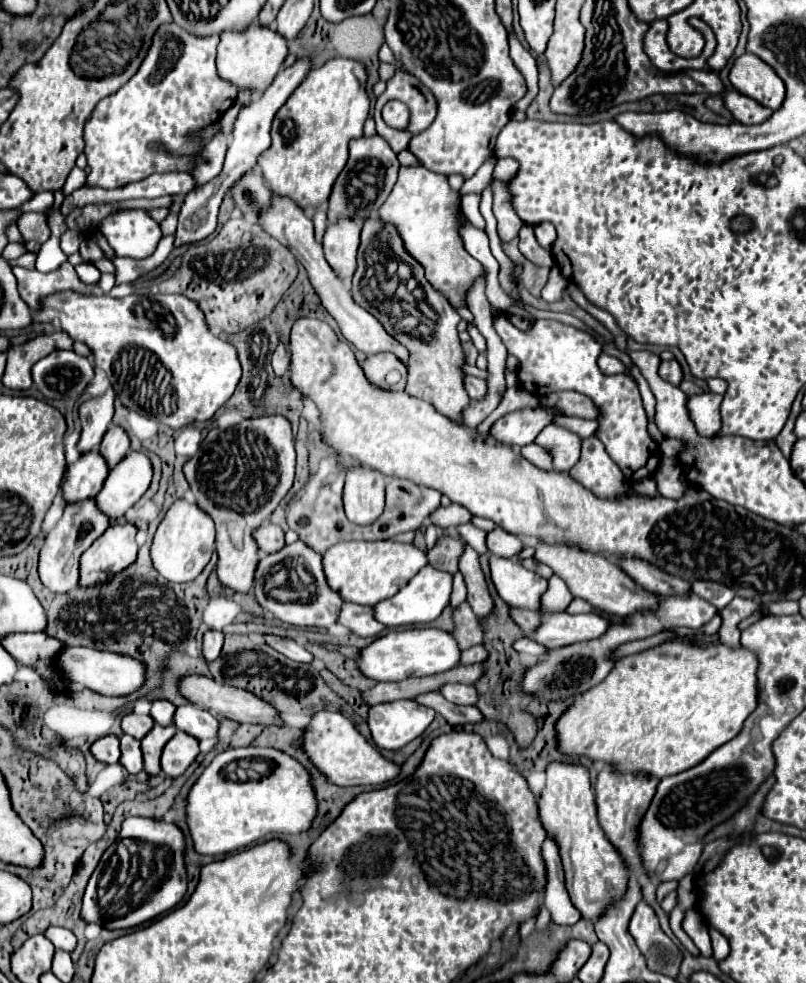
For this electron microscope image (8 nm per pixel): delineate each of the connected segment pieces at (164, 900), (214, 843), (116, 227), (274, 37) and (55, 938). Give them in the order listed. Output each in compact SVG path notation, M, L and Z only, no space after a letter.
M149 817L125 819L117 841L105 851L89 879L81 917L87 923L99 919L109 929L127 929L175 907L187 893L187 883L183 883L185 845L183 831L171 821Z
M239 747L219 753L189 791L189 831L201 855L225 855L245 849L267 835L309 831L319 809L313 775L285 751Z
M119 209L99 223L117 257L143 259L151 255L161 239L161 227L145 209Z
M253 21L243 31L231 29L221 33L221 41L217 45L217 71L223 79L229 79L239 89L251 87L255 93L261 93L265 91L265 87L269 87L269 83L273 83L285 57L287 39L279 35L273 27L265 27L259 21Z
M49 927L49 931L45 931L45 937L49 937L55 949L63 949L67 953L75 951L77 947L77 937L73 935L73 931L63 929L63 927Z

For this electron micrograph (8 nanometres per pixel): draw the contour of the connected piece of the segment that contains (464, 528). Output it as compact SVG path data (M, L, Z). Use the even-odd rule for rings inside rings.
M461 525L461 527L457 527L457 531L465 537L465 541L467 541L479 555L483 555L483 553L489 551L489 549L487 549L487 531L483 531L483 529L475 527L475 525Z

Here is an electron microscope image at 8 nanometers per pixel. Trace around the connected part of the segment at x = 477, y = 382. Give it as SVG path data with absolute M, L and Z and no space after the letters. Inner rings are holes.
M465 375L463 381L465 381L465 391L469 393L471 399L481 399L485 395L485 381L483 379L473 377L473 375Z

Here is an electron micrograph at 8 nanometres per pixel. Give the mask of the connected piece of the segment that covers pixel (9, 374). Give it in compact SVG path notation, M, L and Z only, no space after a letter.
M55 331L51 335L37 335L23 345L15 345L7 351L7 367L3 373L3 385L9 389L29 389L31 387L31 367L49 355L51 351L71 349L73 339L65 331Z

